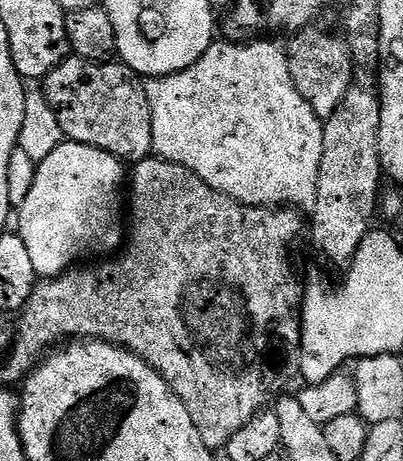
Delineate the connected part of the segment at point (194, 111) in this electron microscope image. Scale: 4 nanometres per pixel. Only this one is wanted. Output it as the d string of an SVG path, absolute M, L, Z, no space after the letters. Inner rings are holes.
M213 41L210 49L206 49L206 53L202 53L202 57L198 57L198 61L194 61L194 65L173 75L158 75L149 78L144 83L146 97L150 101L152 149L159 158L190 169L190 173L202 177L202 181L206 181L206 185L210 185L210 189L218 189L218 193L222 193L234 201L245 203L251 207L290 207L308 213L316 205L316 186L322 165L324 125L314 113L314 109L310 109L310 105L306 105L306 97L302 97L302 93L298 93L298 89L290 77L290 65L285 48L283 46L275 47L272 43L256 42Z

